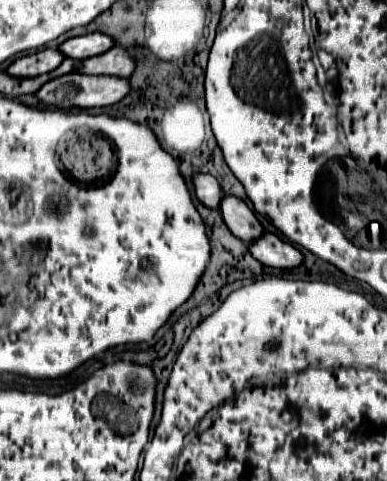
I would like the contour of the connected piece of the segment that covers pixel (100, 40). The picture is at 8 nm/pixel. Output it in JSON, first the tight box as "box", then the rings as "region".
{"box":[59,32,115,60],"region":[[[93,32],[93,34],[77,36],[77,38],[63,42],[59,46],[59,50],[65,52],[65,56],[69,56],[69,58],[83,60],[83,58],[89,58],[89,56],[103,54],[103,52],[111,50],[113,46],[115,46],[113,38],[109,38],[107,34],[101,34],[101,32]]]}

